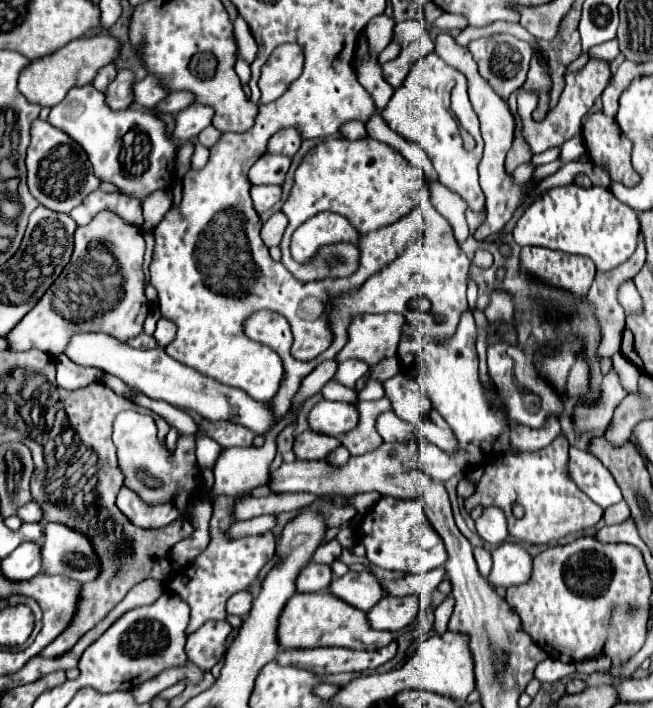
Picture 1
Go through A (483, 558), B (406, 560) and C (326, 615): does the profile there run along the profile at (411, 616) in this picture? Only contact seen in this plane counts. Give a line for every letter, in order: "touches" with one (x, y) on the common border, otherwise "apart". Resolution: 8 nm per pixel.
A: apart
B: apart
C: touches (377, 628)

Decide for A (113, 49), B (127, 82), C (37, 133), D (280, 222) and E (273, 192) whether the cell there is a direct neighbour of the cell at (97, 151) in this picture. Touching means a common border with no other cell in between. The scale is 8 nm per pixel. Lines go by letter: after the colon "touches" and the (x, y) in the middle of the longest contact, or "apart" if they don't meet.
A: touches (68, 91)
B: touches (111, 108)
C: touches (80, 146)
D: apart
E: apart

